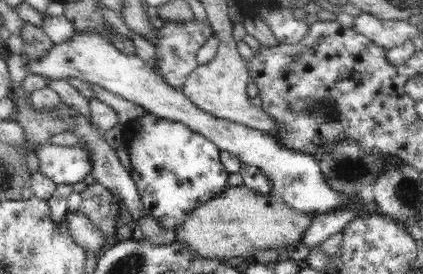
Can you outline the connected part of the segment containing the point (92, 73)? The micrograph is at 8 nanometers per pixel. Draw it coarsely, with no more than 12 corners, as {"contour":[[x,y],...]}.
{"contour":[[78,32],[30,74],[96,84],[184,123],[256,166],[270,193],[315,216],[379,210],[326,184],[313,156],[193,105],[138,56]]}

